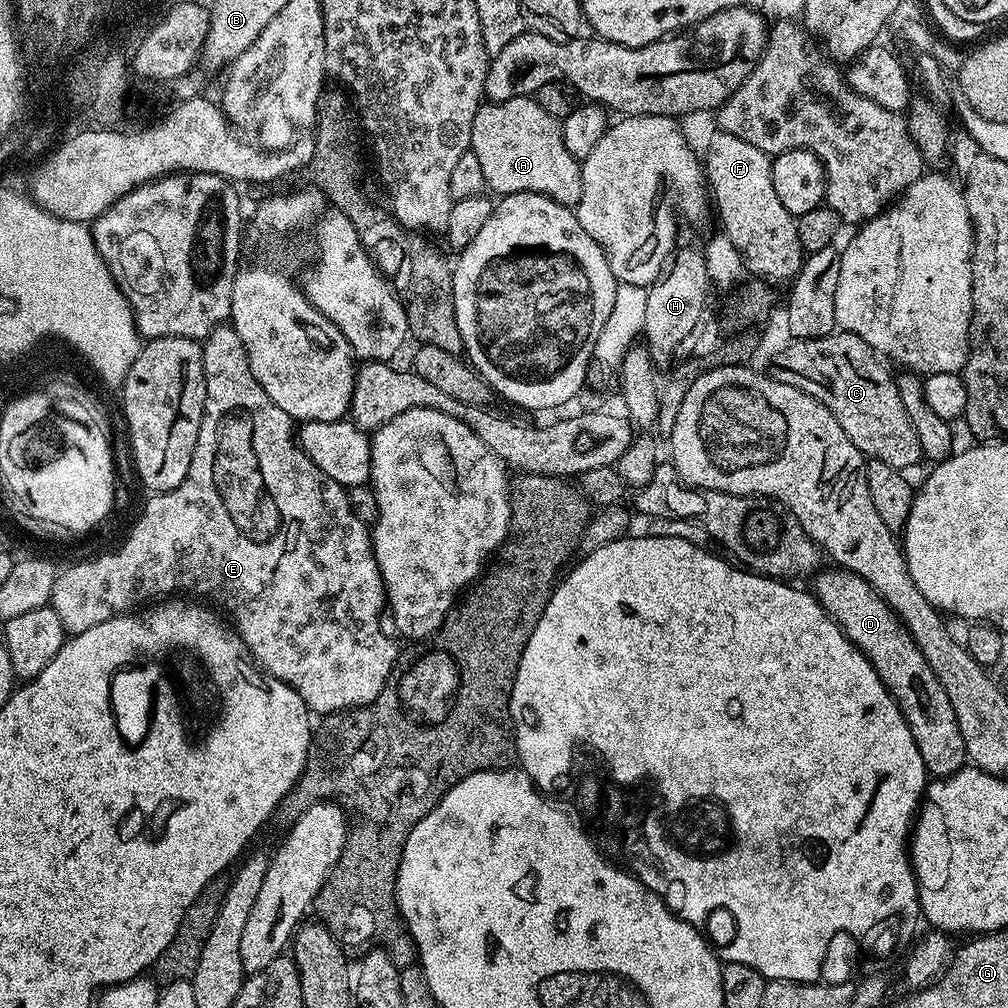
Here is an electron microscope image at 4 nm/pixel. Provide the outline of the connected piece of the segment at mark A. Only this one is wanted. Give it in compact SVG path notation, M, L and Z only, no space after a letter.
M532 96L481 103L480 108L474 114L474 122L470 130L472 139L470 150L482 165L487 191L500 198L510 194L533 192L549 196L559 204L576 205L582 198L581 161L576 160L574 154L570 154L570 150L566 150L566 142L562 142L560 126L561 121L555 116L546 114L546 110L542 110L542 106Z

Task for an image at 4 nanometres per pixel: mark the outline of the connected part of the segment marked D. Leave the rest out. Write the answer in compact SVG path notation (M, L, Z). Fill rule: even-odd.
M839 566L828 567L832 568L826 569L825 567L815 573L816 601L824 607L828 612L828 617L843 630L850 643L871 662L878 676L882 678L886 690L895 698L896 704L902 710L910 726L910 734L914 734L914 742L918 746L918 754L922 754L925 768L933 777L939 778L965 767L966 753L962 742L962 730L958 730L958 718L954 714L954 706L950 706L950 697L947 696L946 690L942 690L942 682L938 682L934 670L930 670L930 662L926 662L922 650L914 642L914 638L900 621L899 616L885 602L883 596L879 596L861 576Z

